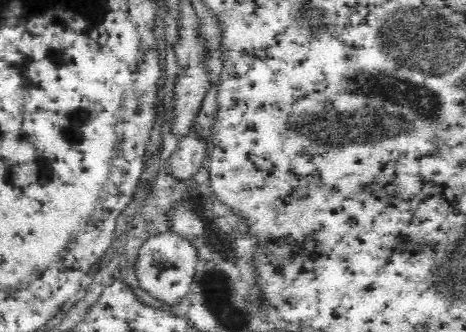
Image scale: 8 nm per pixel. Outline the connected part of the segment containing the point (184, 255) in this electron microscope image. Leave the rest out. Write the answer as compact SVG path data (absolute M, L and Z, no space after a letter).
M173 232L151 237L141 245L137 265L135 265L139 287L165 305L177 305L189 293L195 275L195 261L197 261L197 251L191 247L187 239L177 237Z

